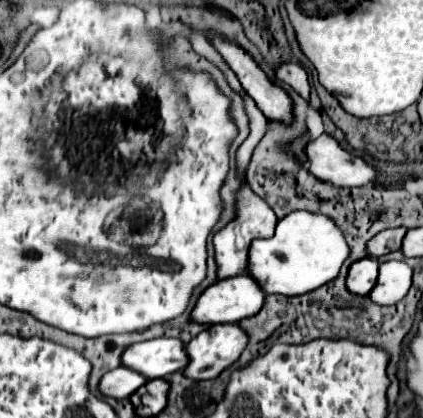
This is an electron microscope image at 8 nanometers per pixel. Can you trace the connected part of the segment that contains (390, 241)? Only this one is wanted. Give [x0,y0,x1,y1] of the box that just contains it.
[367,227,407,257]

